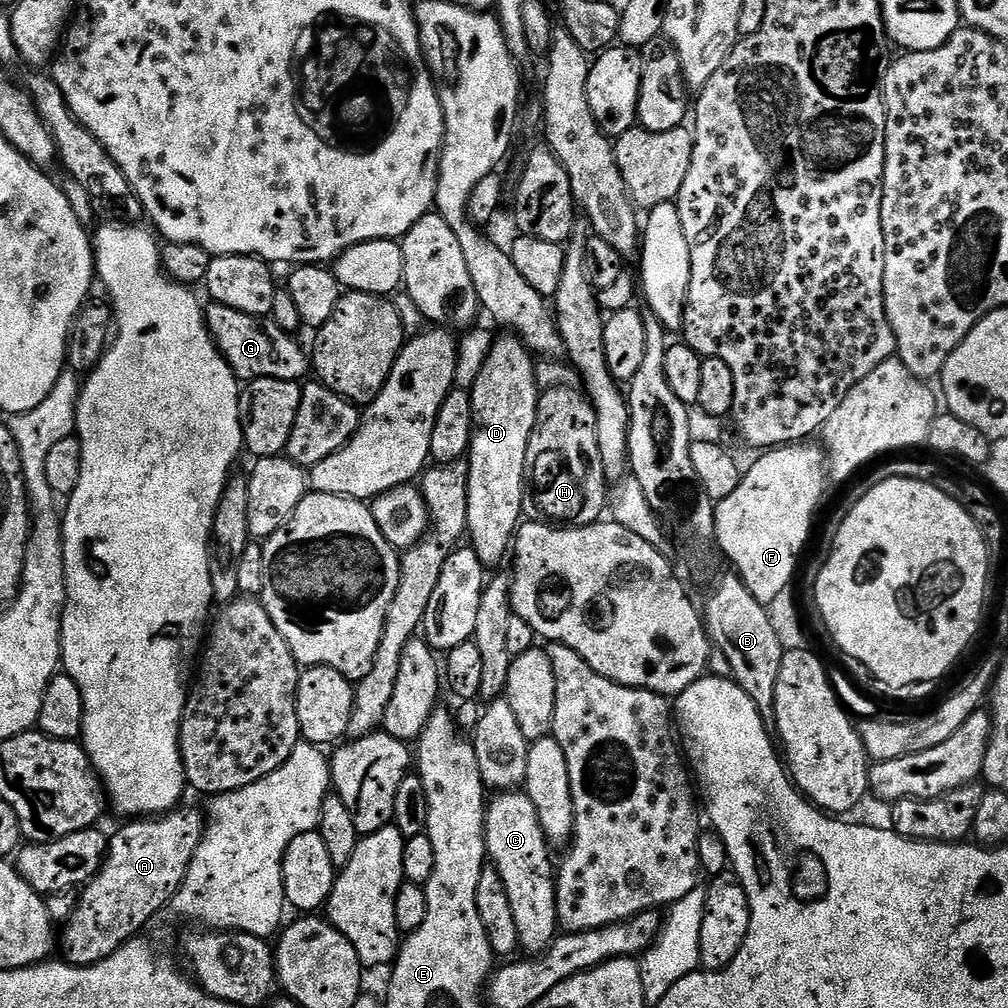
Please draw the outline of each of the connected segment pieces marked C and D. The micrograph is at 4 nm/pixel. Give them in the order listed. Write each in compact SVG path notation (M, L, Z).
M504 790L487 801L484 814L484 846L491 867L502 878L506 898L510 902L510 914L514 916L517 930L517 945L525 948L525 953L543 952L558 935L556 914L556 882L554 879L554 860L548 857L549 841L540 829L540 819L527 794L520 790Z
M515 334L497 335L492 348L486 354L481 373L470 389L472 397L472 441L468 444L468 493L466 494L467 543L484 566L496 564L504 555L509 555L514 544L516 529L522 523L520 515L526 512L524 502L524 471L526 470L526 446L534 430L538 387L535 380L533 353L525 348Z

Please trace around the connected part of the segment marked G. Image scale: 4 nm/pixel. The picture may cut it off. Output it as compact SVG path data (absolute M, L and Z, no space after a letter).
M212 302L205 307L204 323L207 325L208 333L212 336L213 343L222 354L222 358L230 366L237 380L247 382L258 378L282 378L283 380L303 381L304 375L310 372L310 356L302 345L296 341L297 337L283 330L270 318L261 318L242 314L242 310L230 310L230 306Z

